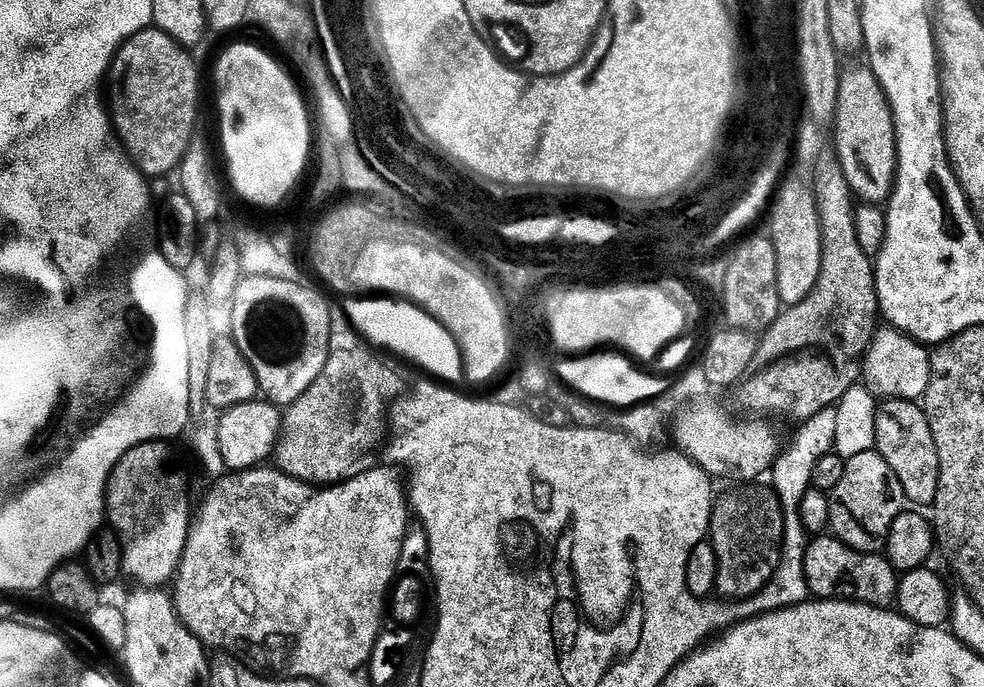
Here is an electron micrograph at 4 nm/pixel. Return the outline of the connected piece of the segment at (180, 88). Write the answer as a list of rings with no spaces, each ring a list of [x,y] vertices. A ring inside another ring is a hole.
[[[144,29],[140,32],[138,42],[132,46],[140,46],[134,50],[134,66],[130,72],[128,82],[128,100],[126,100],[126,114],[120,120],[120,130],[128,138],[127,143],[132,144],[131,151],[135,154],[138,166],[145,175],[155,178],[170,172],[175,173],[187,152],[192,137],[197,131],[198,100],[200,98],[200,76],[198,68],[191,56],[180,47],[172,36],[163,29]]]

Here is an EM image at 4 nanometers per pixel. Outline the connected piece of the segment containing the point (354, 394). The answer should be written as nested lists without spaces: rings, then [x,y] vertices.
[[[333,351],[314,386],[290,405],[278,445],[279,471],[305,484],[331,486],[377,467],[376,455],[390,436],[390,405],[401,392],[399,374],[372,352]]]

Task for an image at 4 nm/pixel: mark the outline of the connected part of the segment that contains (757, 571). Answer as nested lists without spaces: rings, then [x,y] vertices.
[[[748,482],[736,486],[733,492],[715,501],[712,509],[710,527],[712,527],[711,543],[719,557],[718,592],[724,598],[745,598],[758,594],[774,578],[780,562],[781,548],[784,545],[784,514],[779,496],[772,486],[763,488],[760,482]]]

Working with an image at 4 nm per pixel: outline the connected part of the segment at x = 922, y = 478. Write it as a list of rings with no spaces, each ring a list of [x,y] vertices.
[[[885,399],[879,409],[875,451],[898,474],[898,482],[902,482],[904,499],[909,505],[935,505],[936,495],[940,490],[940,455],[934,442],[934,434],[930,430],[930,422],[926,418],[923,407],[914,400]]]

